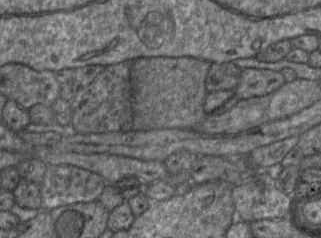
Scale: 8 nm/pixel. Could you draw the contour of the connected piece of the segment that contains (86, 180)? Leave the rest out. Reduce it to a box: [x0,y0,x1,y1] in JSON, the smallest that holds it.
[39,165,107,210]

